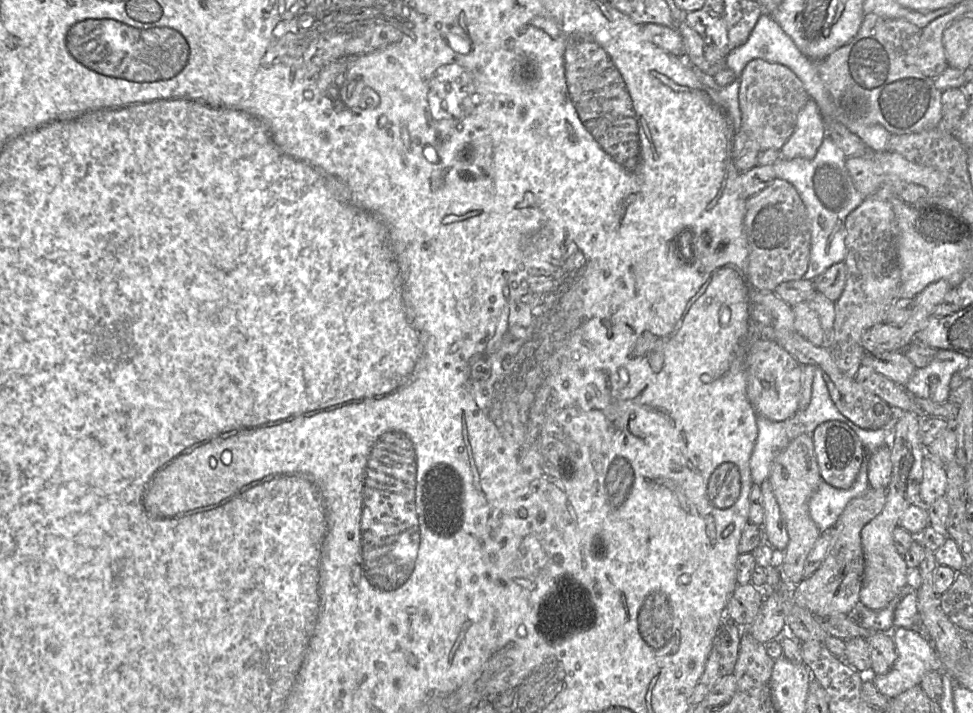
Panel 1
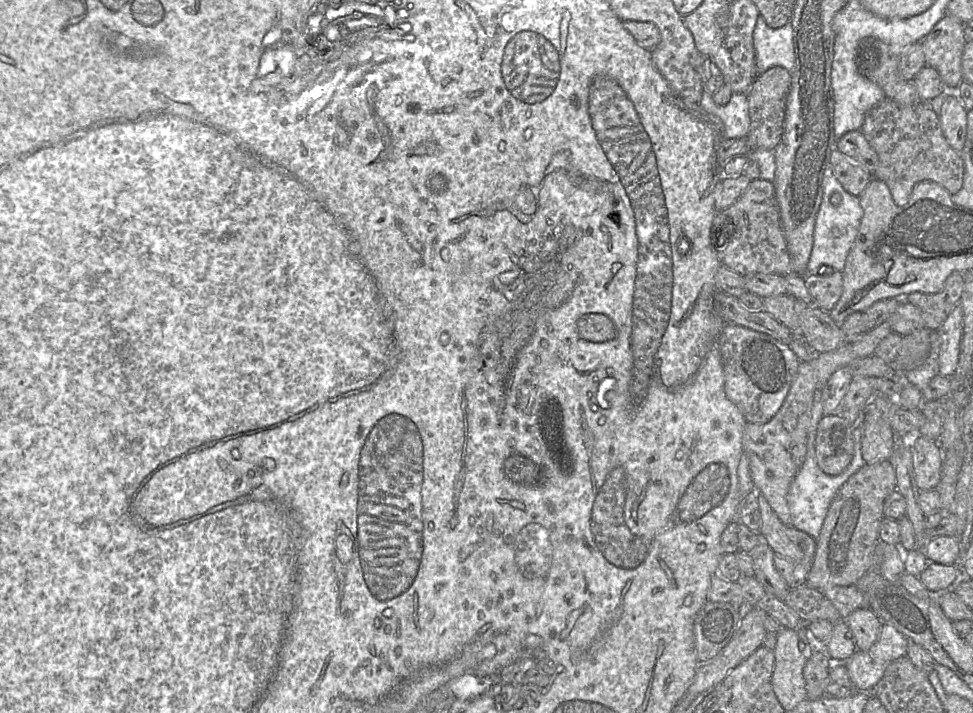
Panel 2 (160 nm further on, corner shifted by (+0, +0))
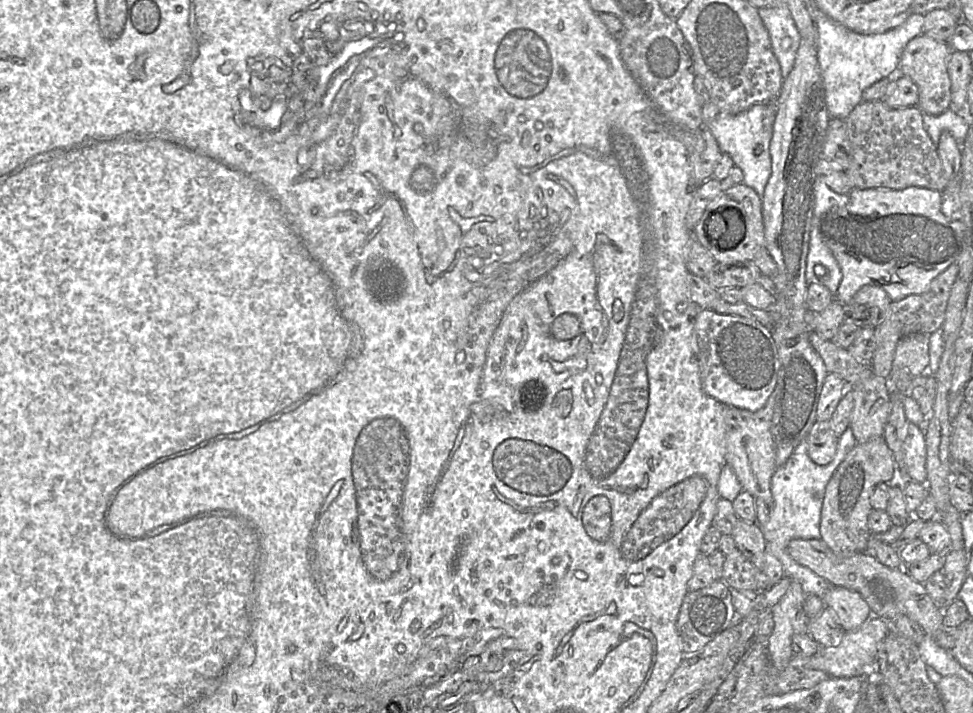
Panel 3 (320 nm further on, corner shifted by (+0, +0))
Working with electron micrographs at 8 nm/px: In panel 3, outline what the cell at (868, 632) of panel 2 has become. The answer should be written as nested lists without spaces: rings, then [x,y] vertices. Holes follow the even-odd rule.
[[[831,586],[821,598],[825,607],[833,610],[844,631],[859,628],[872,617],[872,611],[862,596],[844,587]]]

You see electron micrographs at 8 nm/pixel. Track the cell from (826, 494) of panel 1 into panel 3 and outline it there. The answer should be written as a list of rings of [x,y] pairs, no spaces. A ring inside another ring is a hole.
[[[848,427],[838,438],[833,460],[829,464],[821,466],[815,464],[808,456],[808,443],[805,437],[788,460],[777,468],[772,476],[771,493],[773,504],[770,519],[761,528],[766,540],[766,553],[772,554],[781,562],[784,576],[798,581],[805,595],[815,595],[822,598],[832,585],[809,568],[797,563],[787,552],[787,545],[792,539],[821,539],[821,510],[826,486],[846,454],[855,445],[855,437],[852,430]]]

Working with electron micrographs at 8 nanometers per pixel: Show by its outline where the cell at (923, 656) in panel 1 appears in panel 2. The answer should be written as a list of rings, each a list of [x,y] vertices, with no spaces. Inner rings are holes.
[[[883,623],[878,640],[867,651],[857,650],[844,662],[856,689],[872,692],[887,666],[907,656],[909,639],[893,625]]]

